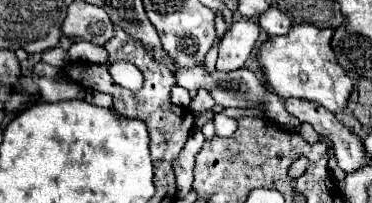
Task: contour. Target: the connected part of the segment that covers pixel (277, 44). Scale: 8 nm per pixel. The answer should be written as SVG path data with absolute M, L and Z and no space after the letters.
M293 24L287 36L271 36L269 40L265 40L259 52L259 66L265 72L267 82L273 86L273 92L281 98L293 96L315 102L333 114L343 112L353 92L353 82L335 60L331 38L331 28Z

